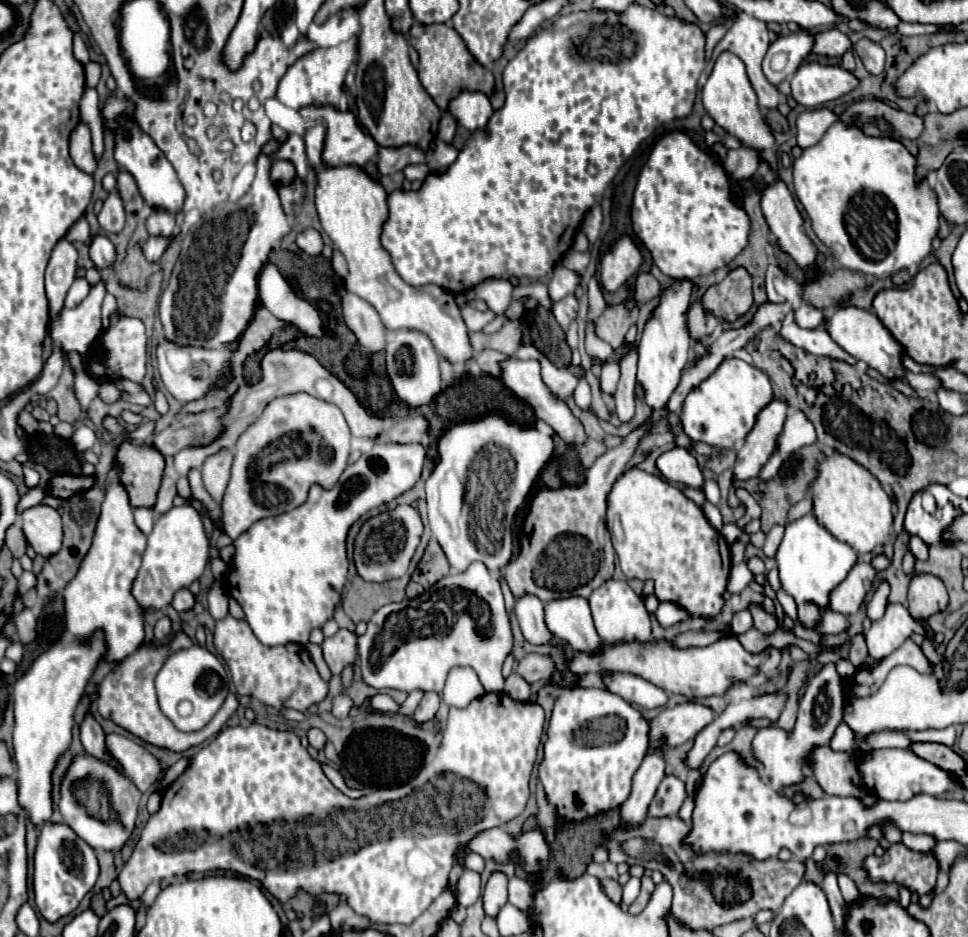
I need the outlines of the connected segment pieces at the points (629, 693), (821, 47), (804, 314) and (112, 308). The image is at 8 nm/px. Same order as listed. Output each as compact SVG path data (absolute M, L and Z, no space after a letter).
M602 673L602 683L608 691L620 695L628 703L638 703L646 709L656 709L666 703L668 695L664 689L652 685L650 681L630 675L630 673Z
M824 29L824 31L814 33L814 49L812 49L812 53L816 53L816 55L840 57L848 49L852 49L852 43L838 29Z
M802 305L798 309L794 309L794 321L800 327L808 327L808 329L816 329L822 325L822 317L824 313L812 305Z
M108 293L108 295L106 295L106 299L104 299L104 303L102 303L102 331L100 331L100 335L98 335L98 337L102 337L102 333L110 327L110 319L112 319L116 313L118 313L116 299Z

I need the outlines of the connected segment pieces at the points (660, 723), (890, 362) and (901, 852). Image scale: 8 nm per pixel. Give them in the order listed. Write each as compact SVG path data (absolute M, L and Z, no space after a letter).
M694 701L664 709L656 719L650 721L650 745L668 749L682 745L694 739L712 719L714 711Z
M834 307L826 311L826 321L822 327L846 353L866 361L880 375L892 379L904 373L904 367L900 365L902 345L892 337L892 333L880 323L880 319L874 313L866 309L858 309L858 307Z
M892 843L890 849L886 849L886 853L878 859L872 859L870 855L864 861L864 867L874 881L896 881L920 895L926 895L934 889L940 869L938 859L932 851L918 853L908 849L904 843Z

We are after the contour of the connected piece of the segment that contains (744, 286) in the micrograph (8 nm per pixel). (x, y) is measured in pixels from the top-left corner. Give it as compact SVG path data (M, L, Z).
M746 269L728 273L722 281L708 287L704 293L704 307L716 317L734 321L752 305L752 277Z

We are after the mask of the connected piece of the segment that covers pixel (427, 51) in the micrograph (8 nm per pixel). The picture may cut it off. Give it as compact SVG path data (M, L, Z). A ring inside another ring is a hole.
M414 23L410 27L408 41L420 55L420 63L418 63L420 81L440 109L446 109L448 101L454 95L458 95L458 91L462 91L462 89L482 91L486 95L492 93L492 89L494 89L492 73L488 73L486 67L482 67L470 55L462 37L456 33L456 29L448 27L446 23L438 23L438 25L418 25L418 23Z

